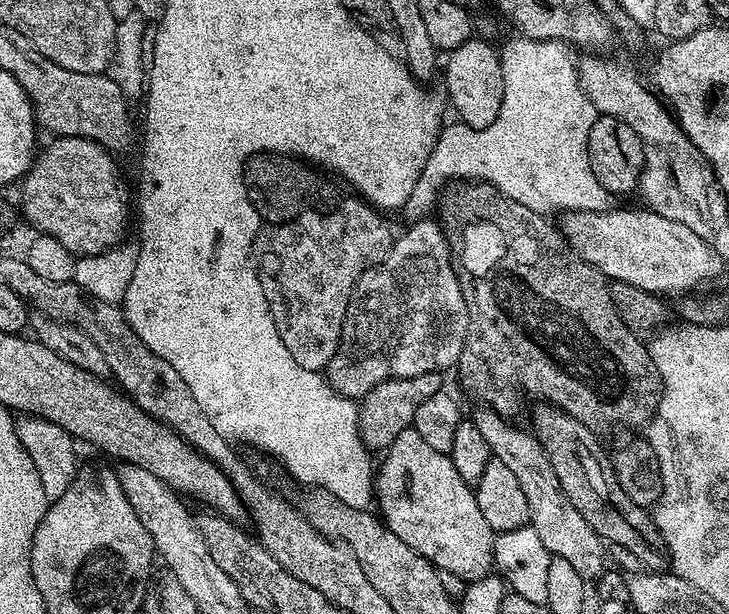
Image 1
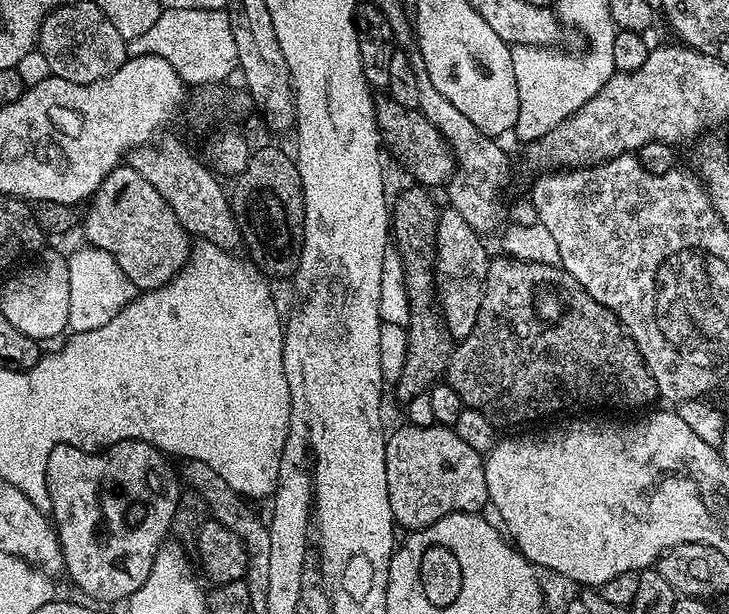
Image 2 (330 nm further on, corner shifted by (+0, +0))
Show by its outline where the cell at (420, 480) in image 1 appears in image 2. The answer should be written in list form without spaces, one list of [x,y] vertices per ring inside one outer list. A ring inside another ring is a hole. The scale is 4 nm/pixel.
[[[405,423],[403,427],[398,429],[393,436],[391,433],[384,441],[386,446],[386,486],[393,521],[401,529],[404,527],[404,530],[419,530],[429,528],[434,522],[455,512],[480,514],[488,503],[484,456],[476,452],[474,446],[466,446],[466,442],[462,442],[462,438],[458,438],[455,430],[443,424],[414,426]]]

